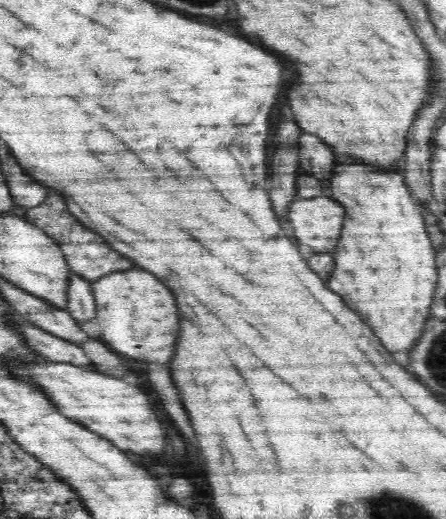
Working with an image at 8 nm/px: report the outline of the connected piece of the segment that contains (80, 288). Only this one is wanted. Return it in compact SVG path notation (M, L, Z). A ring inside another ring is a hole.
M70 277L70 296L67 296L67 311L78 322L96 319L96 301L93 301L91 283L81 277Z

